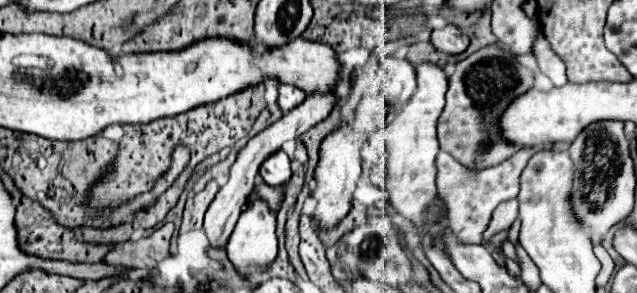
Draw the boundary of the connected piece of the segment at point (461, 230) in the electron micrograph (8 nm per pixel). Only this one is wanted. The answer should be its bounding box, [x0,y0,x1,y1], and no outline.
[436,142,568,244]

